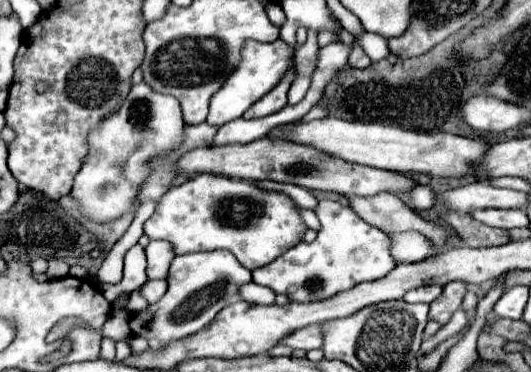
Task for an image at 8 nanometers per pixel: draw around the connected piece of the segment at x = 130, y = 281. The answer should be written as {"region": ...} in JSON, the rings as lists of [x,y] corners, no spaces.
{"region":[[[135,244],[135,246],[125,254],[123,280],[116,285],[100,285],[100,290],[104,297],[113,303],[119,294],[130,294],[141,287],[147,281],[146,266],[145,248],[141,248],[139,244]]]}

